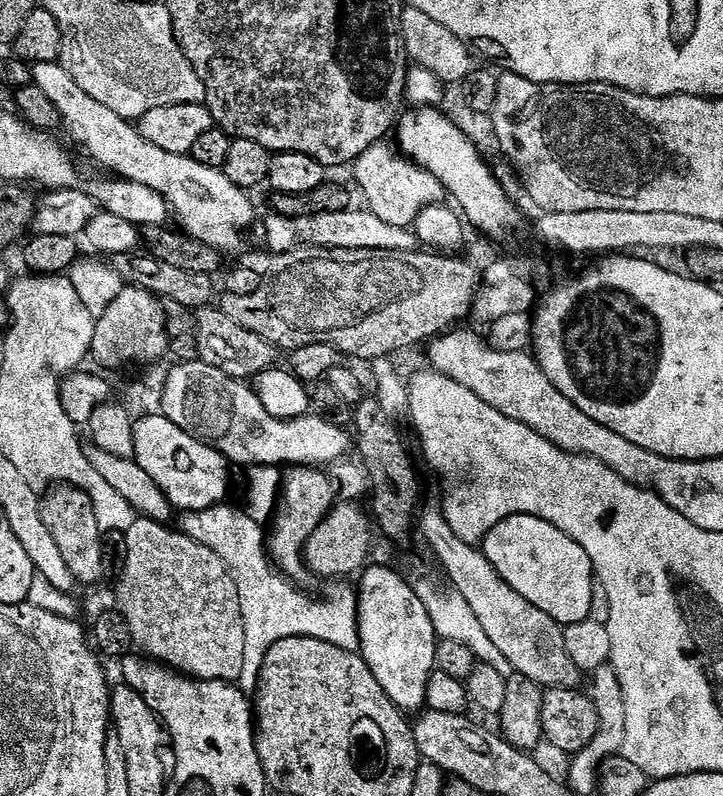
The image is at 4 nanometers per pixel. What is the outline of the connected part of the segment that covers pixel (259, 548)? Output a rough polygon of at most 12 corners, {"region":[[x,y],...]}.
{"region":[[217,504],[179,531],[234,578],[244,676],[282,638],[343,645],[344,608],[300,592],[261,521]]}

